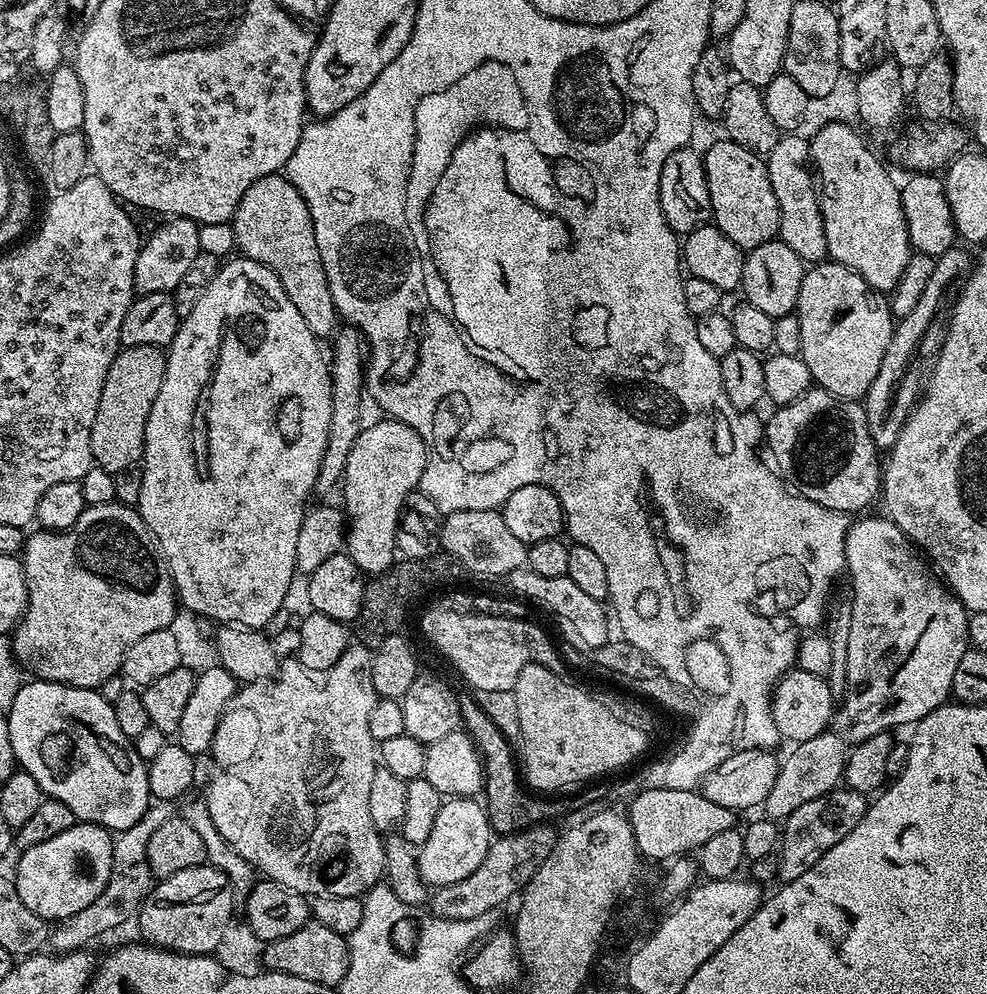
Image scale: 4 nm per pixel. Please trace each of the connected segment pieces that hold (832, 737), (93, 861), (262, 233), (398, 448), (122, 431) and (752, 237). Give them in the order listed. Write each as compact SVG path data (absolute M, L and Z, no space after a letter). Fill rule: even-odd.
M884 514L868 515L861 515L849 523L844 543L846 576L852 579L852 608L848 618L850 638L846 655L848 686L845 696L833 711L832 722L826 731L796 744L793 752L780 760L778 778L774 778L774 787L762 805L763 815L769 820L784 822L798 806L836 788L843 781L848 753L857 744L866 742L866 738L879 732L896 730L899 724L915 725L923 721L926 714L941 707L949 699L958 662L970 647L970 613L962 601L942 583L929 561L893 520Z
M77 822L70 830L57 834L55 838L49 838L47 842L38 842L38 846L30 846L19 853L20 861L16 864L16 876L14 883L18 890L18 898L34 910L46 922L62 922L78 910L86 910L102 890L106 890L106 882L110 882L112 863L114 862L114 850L112 842L114 836L109 829L101 824L89 824Z
M276 173L254 182L242 196L230 223L239 253L245 259L271 269L317 339L326 340L334 336L340 324L340 315L333 304L329 280L318 254L313 218L292 181Z
M380 419L384 420L361 427L358 442L350 446L350 458L346 458L342 481L346 551L354 566L358 566L365 574L385 572L396 563L396 531L400 514L413 493L419 489L422 470L426 470L428 465L428 448L413 428L401 420Z
M130 346L121 347L116 353L114 362L110 362L106 382L102 382L102 398L98 398L98 410L94 414L94 426L90 430L90 450L95 467L115 474L135 469L143 461L146 422L154 406L154 398L158 398L158 390L162 390L165 374L166 352L163 348Z
M727 138L719 139L702 152L712 220L716 227L730 238L730 242L745 250L777 239L780 234L780 207L778 198L774 198L774 186L770 186L767 163L746 150L746 146L738 146L738 142Z

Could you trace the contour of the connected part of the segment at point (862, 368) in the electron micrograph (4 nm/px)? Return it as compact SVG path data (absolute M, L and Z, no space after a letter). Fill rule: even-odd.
M831 258L811 265L805 271L794 313L802 329L800 356L806 362L813 381L839 400L859 401L870 390L870 382L878 378L878 366L882 366L882 358L886 358L886 346L890 346L894 327L889 301L885 293L874 291L862 278L862 274L837 264Z

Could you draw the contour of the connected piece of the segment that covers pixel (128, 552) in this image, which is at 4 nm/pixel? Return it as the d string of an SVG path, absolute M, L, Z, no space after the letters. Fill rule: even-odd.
M94 504L85 507L84 513L64 532L45 532L36 530L36 533L29 535L24 542L22 553L24 562L24 577L28 587L28 607L24 610L19 624L16 625L11 633L12 652L16 655L16 661L20 663L21 669L32 671L31 675L37 680L49 680L58 682L66 686L78 686L79 688L99 689L100 684L104 684L112 675L119 673L124 667L126 650L138 642L145 634L154 634L154 630L163 628L172 628L174 622L172 619L176 616L178 609L178 597L176 587L172 581L172 576L168 573L168 566L164 563L163 556L154 547L152 532L144 524L144 519L140 517L139 511L135 507L127 504Z

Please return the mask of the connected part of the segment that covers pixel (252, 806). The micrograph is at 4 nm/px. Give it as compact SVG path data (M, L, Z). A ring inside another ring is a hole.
M359 642L349 643L348 648L330 666L330 670L310 670L302 666L299 658L292 658L279 665L275 677L259 684L246 684L237 687L230 698L222 718L218 722L218 730L214 734L210 759L216 763L212 772L212 781L208 784L206 803L210 818L214 818L214 826L218 826L218 834L230 842L242 858L251 864L261 877L282 882L282 886L290 886L290 890L298 890L304 896L315 898L318 896L358 896L363 897L375 884L381 883L385 875L384 842L382 832L376 828L370 818L370 782L378 767L378 744L370 734L370 710L374 710L378 699L374 690L372 677L373 649Z

